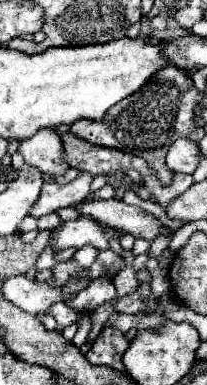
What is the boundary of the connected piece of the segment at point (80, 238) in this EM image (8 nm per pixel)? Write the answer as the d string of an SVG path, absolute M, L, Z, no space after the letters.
M79 217L77 221L63 221L55 231L55 251L61 249L81 249L83 245L93 245L99 251L109 249L109 239L103 231L103 227L99 225L99 221L91 219L91 217Z

